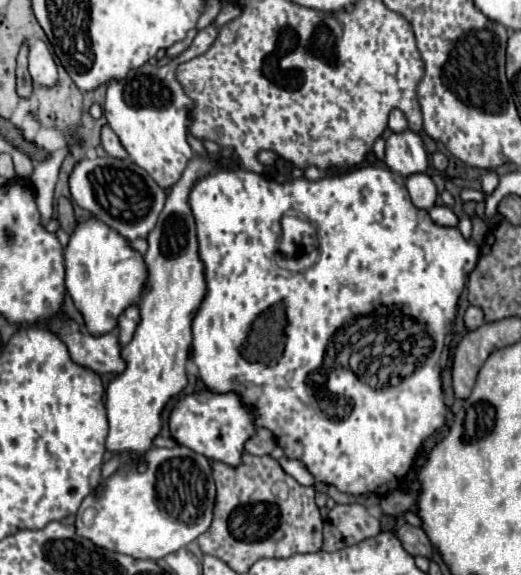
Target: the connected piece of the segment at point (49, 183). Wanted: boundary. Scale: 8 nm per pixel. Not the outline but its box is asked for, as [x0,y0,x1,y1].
[31,148,69,224]

